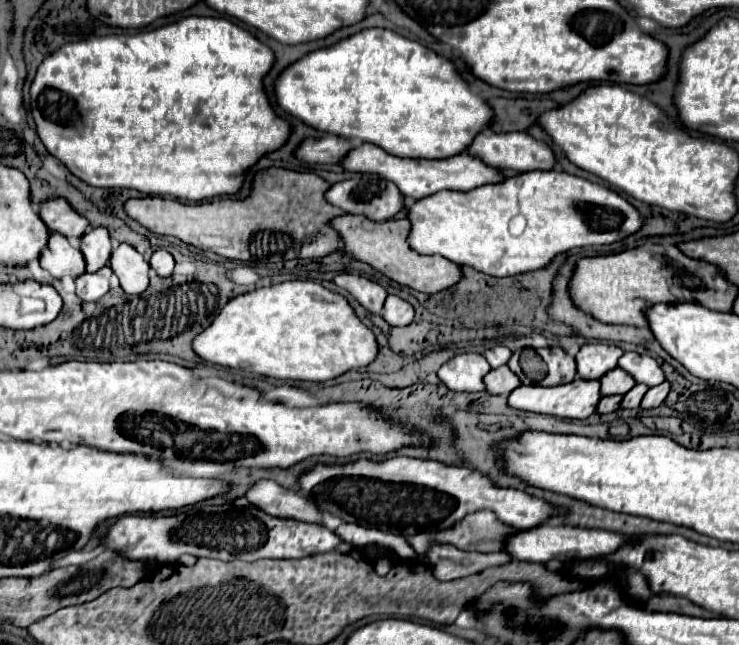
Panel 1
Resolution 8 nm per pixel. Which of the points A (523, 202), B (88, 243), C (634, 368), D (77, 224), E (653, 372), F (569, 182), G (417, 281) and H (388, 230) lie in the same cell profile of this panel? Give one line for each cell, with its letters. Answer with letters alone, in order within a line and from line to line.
A F
B
C E
D
G H

